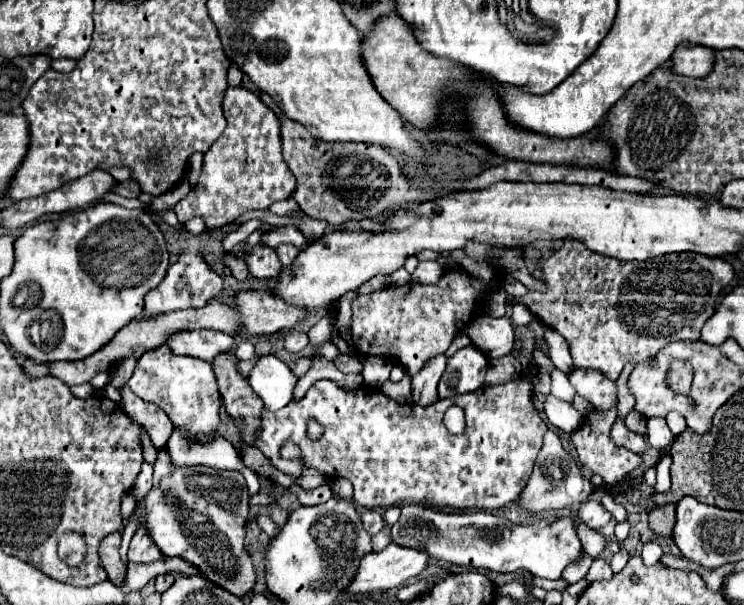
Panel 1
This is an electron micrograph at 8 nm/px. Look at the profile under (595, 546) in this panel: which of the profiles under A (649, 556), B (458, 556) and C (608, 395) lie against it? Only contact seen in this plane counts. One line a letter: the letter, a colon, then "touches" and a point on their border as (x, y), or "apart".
A: apart
B: touches (579, 540)
C: apart

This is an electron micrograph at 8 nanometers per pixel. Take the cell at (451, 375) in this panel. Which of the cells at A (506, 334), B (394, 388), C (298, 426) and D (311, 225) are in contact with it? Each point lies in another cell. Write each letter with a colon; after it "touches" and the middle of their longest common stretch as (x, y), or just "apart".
A: touches (481, 350)
B: apart
C: touches (461, 393)
D: apart

